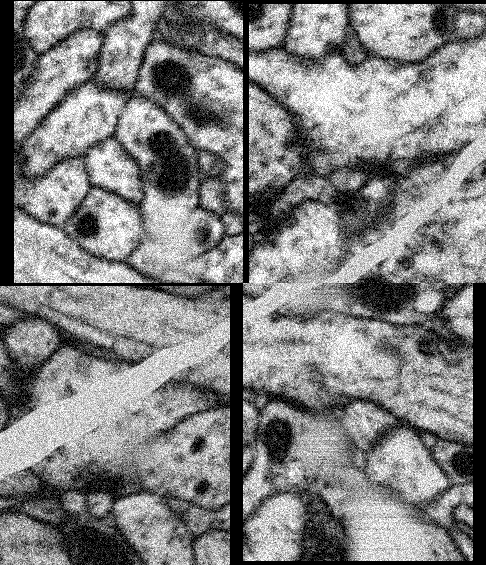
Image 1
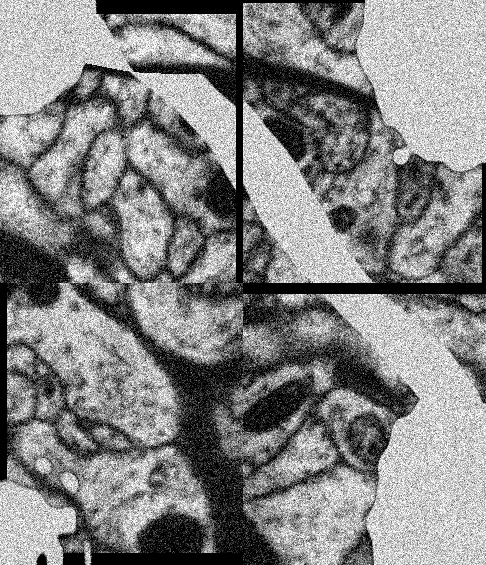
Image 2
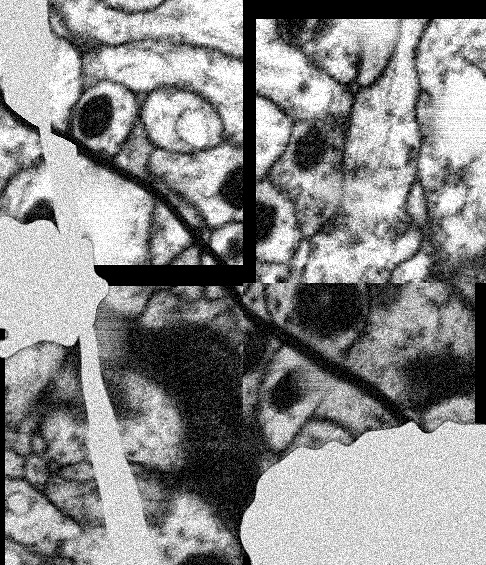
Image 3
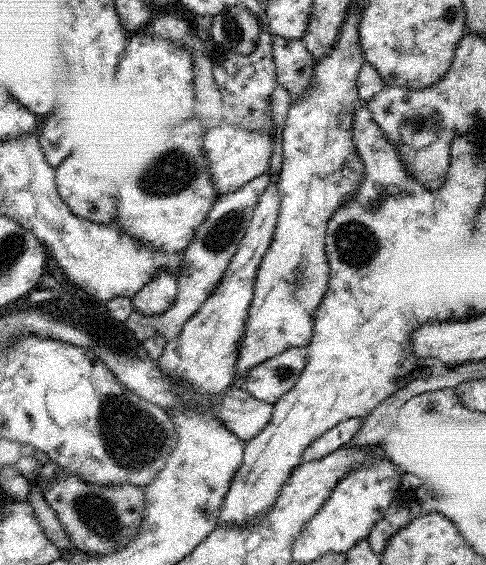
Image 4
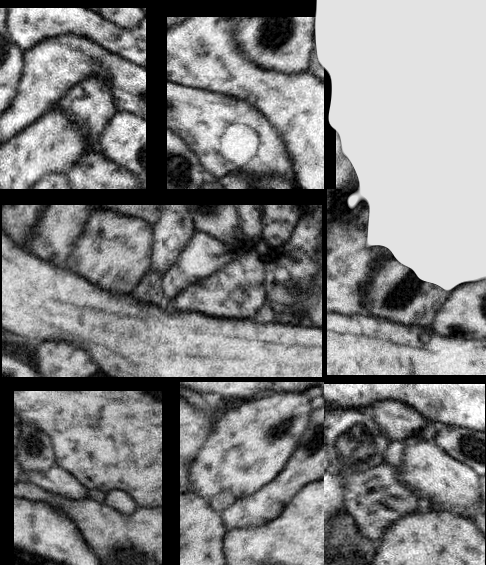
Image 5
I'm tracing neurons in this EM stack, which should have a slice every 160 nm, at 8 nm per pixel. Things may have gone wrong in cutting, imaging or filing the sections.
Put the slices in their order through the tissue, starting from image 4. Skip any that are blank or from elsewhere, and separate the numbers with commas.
4, 3, 2, 5, 1

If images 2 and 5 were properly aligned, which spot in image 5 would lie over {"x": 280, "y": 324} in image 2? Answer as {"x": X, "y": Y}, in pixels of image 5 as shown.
{"x": 277, "y": 349}

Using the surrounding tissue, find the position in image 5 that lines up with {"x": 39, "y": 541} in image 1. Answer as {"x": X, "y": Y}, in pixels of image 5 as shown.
{"x": 63, "y": 529}

